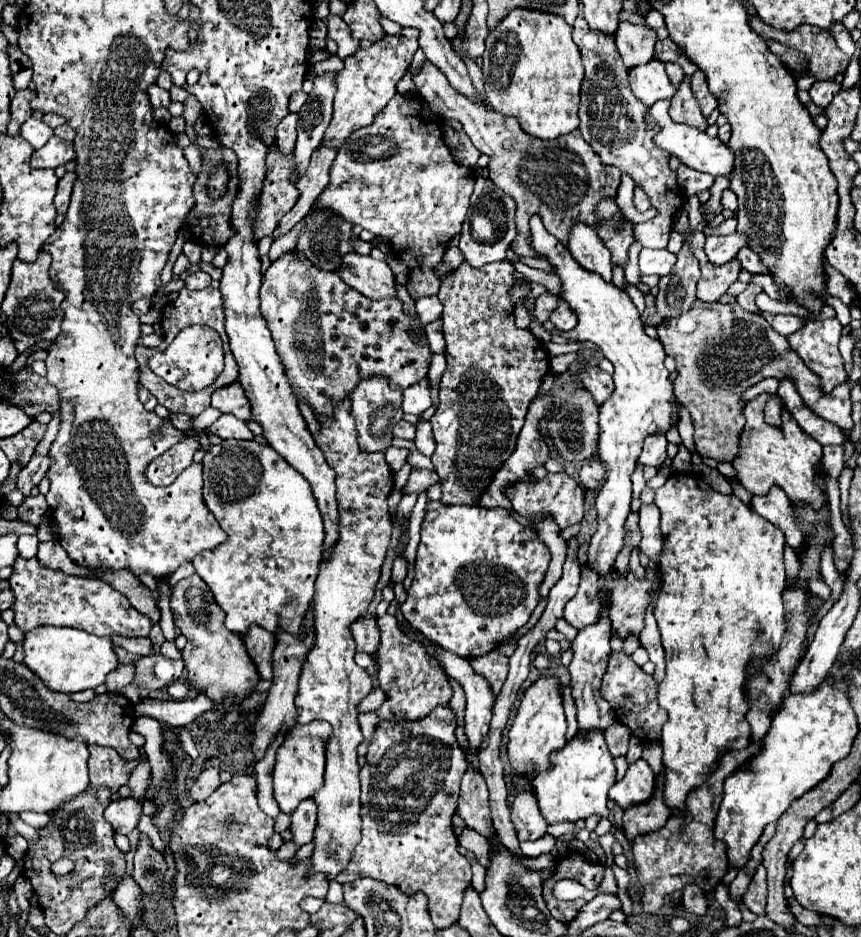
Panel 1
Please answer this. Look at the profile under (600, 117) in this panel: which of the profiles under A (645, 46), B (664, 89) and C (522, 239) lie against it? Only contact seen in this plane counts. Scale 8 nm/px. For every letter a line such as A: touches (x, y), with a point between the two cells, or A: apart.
A: touches (619, 54)
B: touches (633, 91)
C: touches (597, 153)

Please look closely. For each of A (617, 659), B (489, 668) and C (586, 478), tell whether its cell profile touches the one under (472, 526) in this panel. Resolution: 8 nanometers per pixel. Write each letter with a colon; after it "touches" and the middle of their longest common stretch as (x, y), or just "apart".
A: apart
B: touches (483, 654)
C: apart

